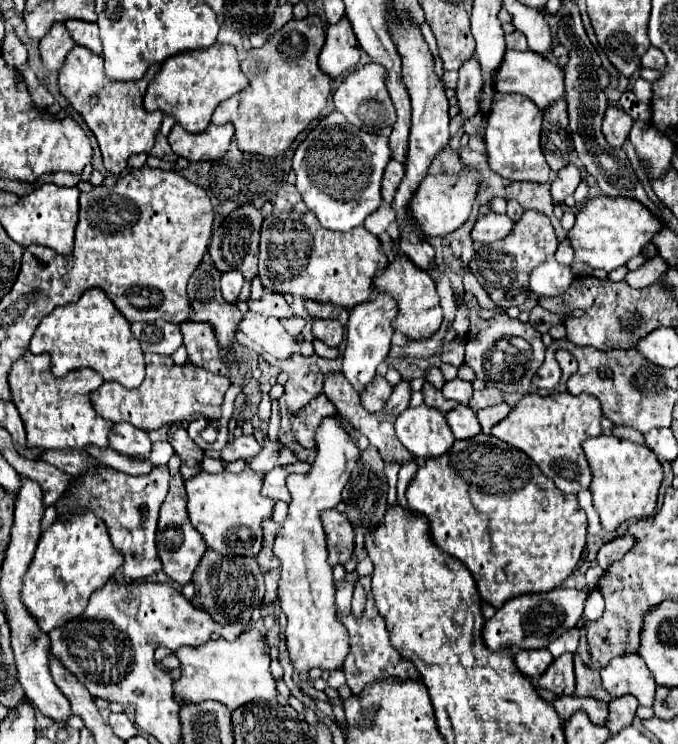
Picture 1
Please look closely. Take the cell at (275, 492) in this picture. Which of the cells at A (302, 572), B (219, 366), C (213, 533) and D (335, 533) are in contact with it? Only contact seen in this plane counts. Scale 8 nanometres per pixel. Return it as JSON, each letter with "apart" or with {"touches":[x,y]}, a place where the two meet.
{"A":{"touches":[287,487]},"B":"apart","C":{"touches":[264,495]},"D":"apart"}

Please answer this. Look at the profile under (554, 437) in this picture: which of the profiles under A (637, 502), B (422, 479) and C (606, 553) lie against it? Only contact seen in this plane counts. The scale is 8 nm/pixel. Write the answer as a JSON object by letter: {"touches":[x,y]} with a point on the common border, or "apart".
{"A":{"touches":[586,457]},"B":{"touches":[534,462]},"C":"apart"}

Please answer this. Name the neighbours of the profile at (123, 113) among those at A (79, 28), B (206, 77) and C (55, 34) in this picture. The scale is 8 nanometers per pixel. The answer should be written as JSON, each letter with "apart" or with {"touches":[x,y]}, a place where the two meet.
{"A":{"touches":[89,49]},"B":{"touches":[150,111]},"C":{"touches":[65,58]}}

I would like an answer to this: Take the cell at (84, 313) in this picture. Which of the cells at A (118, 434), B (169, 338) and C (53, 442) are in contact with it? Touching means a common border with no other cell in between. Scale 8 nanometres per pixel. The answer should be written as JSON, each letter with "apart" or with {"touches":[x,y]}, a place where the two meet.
{"A":"apart","B":{"touches":[136,338]},"C":{"touches":[68,371]}}

